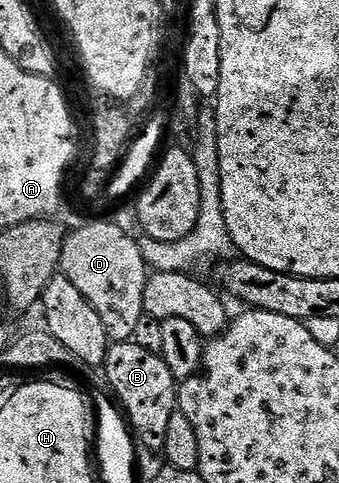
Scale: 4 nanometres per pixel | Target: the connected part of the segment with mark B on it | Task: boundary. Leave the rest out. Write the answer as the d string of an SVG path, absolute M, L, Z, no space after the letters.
M113 342L110 343L109 353L103 365L104 372L105 380L109 383L108 391L123 409L136 443L142 449L143 447L164 449L171 414L179 411L177 406L179 381L173 377L171 370L167 370L167 362L163 362L160 354L143 350L143 346L138 344Z

